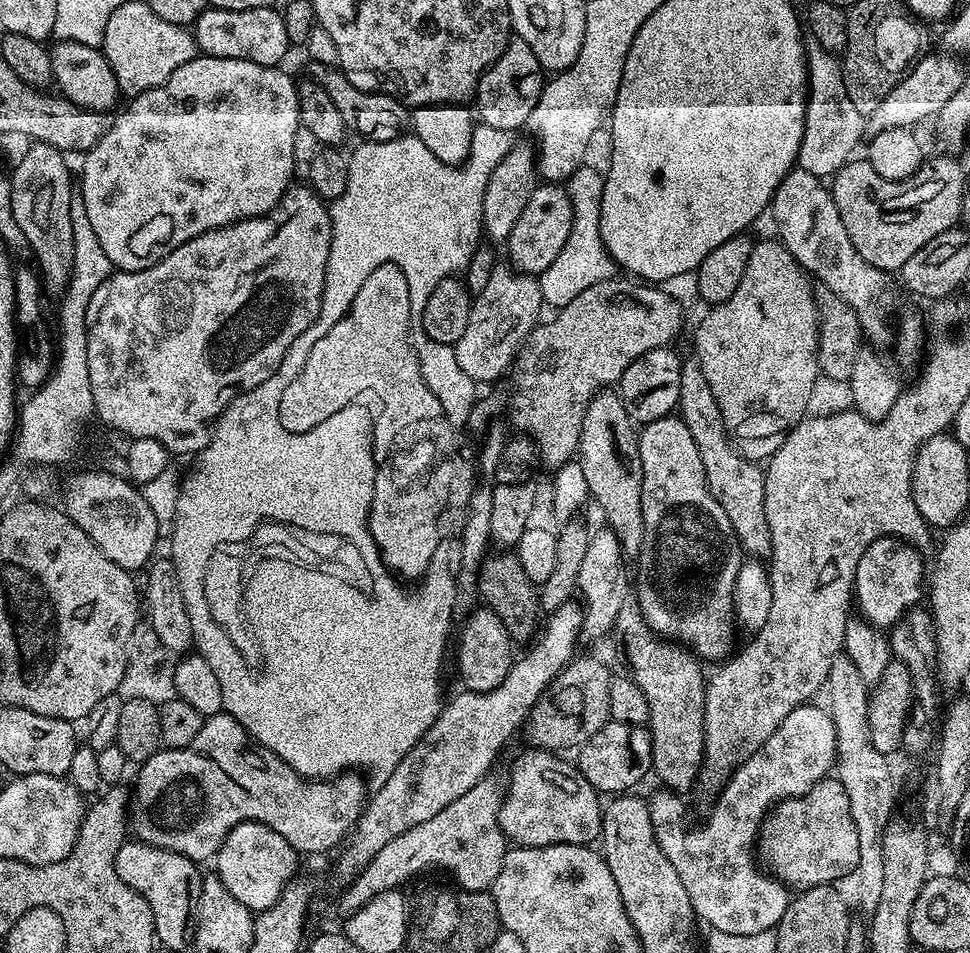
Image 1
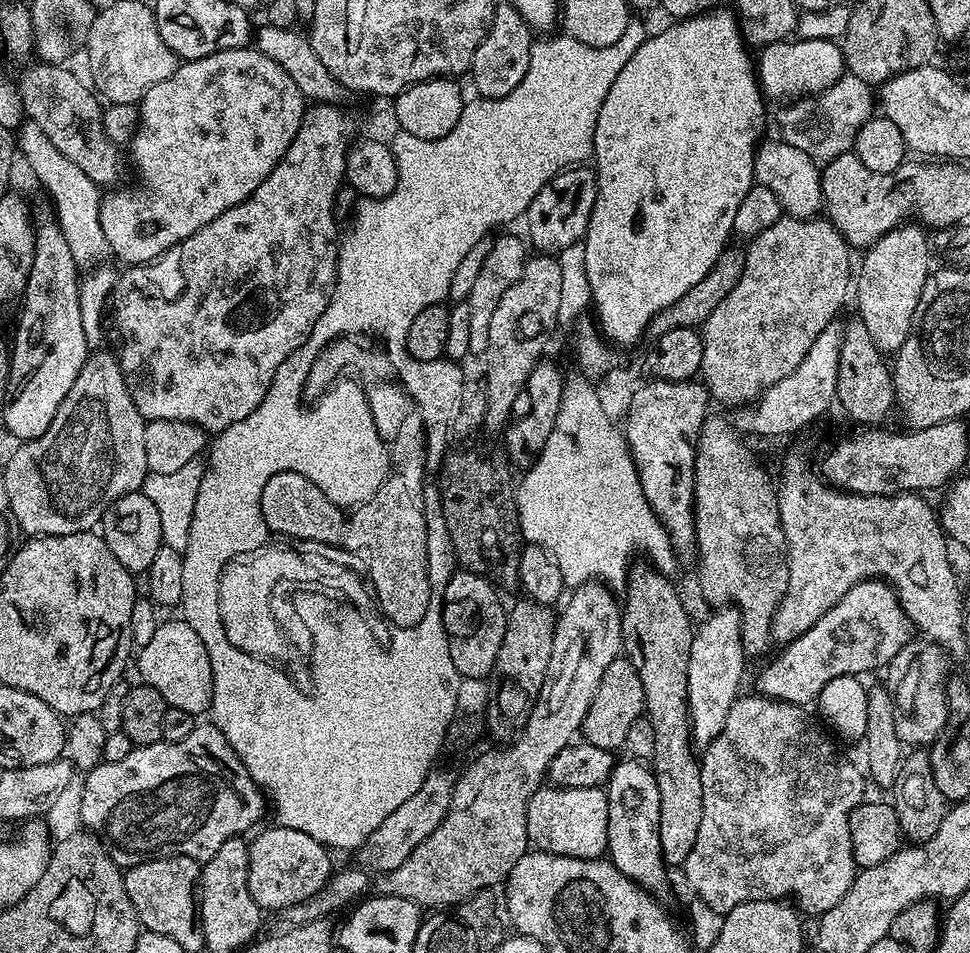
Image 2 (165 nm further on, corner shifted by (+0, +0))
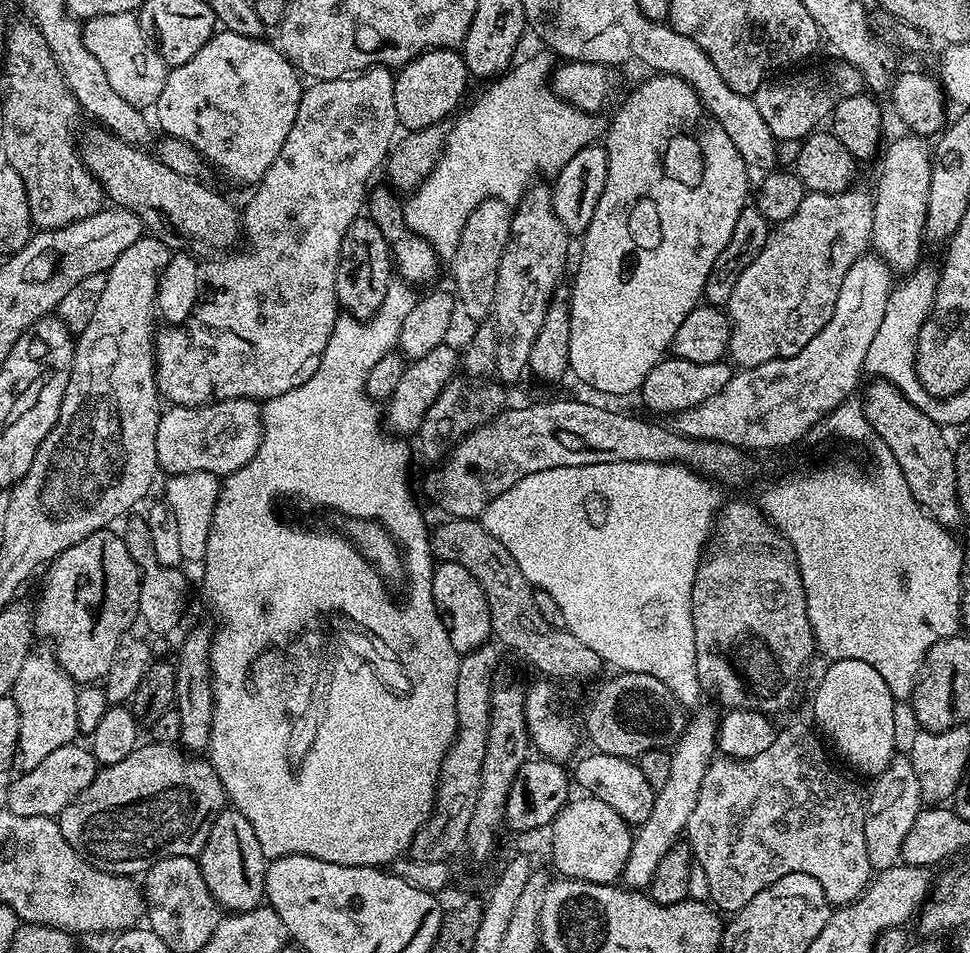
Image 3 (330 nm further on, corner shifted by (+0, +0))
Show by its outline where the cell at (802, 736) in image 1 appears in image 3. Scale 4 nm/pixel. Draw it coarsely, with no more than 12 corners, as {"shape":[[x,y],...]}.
{"shape":[[804,724],[702,778],[686,840],[711,903],[873,879],[865,793]]}

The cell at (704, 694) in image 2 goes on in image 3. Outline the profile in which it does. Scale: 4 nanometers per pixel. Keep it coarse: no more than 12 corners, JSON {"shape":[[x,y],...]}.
{"shape":[[691,713],[670,775],[635,829],[623,883],[651,885],[717,759],[718,716]]}

